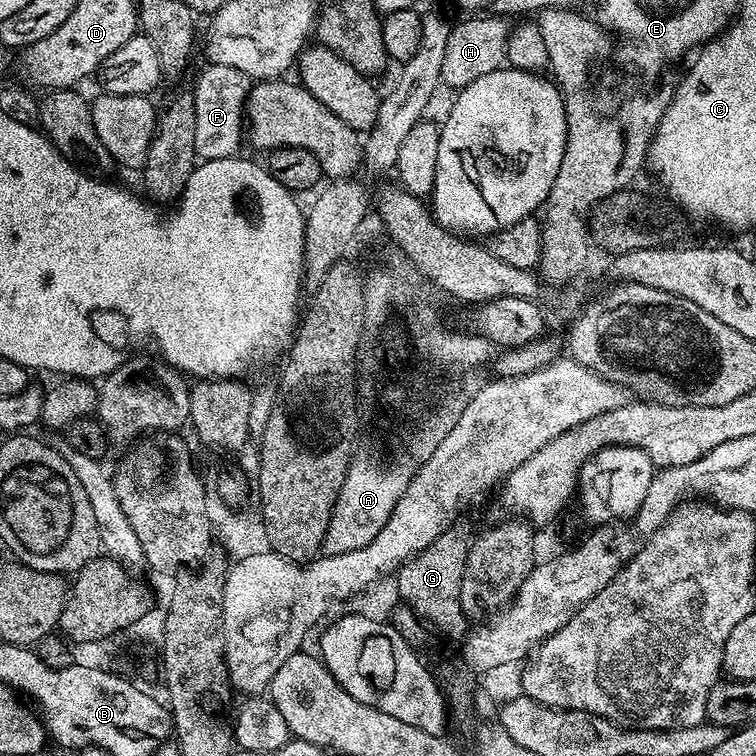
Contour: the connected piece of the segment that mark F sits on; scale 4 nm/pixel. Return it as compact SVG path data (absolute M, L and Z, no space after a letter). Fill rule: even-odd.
M209 63L207 67L201 70L196 88L191 89L194 98L194 150L201 161L221 160L239 153L240 143L246 140L246 105L250 87L250 77L242 70L234 70L234 66Z

